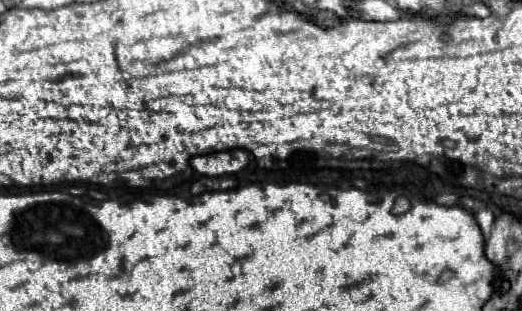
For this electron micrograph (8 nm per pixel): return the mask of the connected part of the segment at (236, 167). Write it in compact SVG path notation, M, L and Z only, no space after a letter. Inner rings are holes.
M241 149L239 153L209 153L197 155L191 159L191 167L207 177L221 177L241 171L249 163L249 151Z

